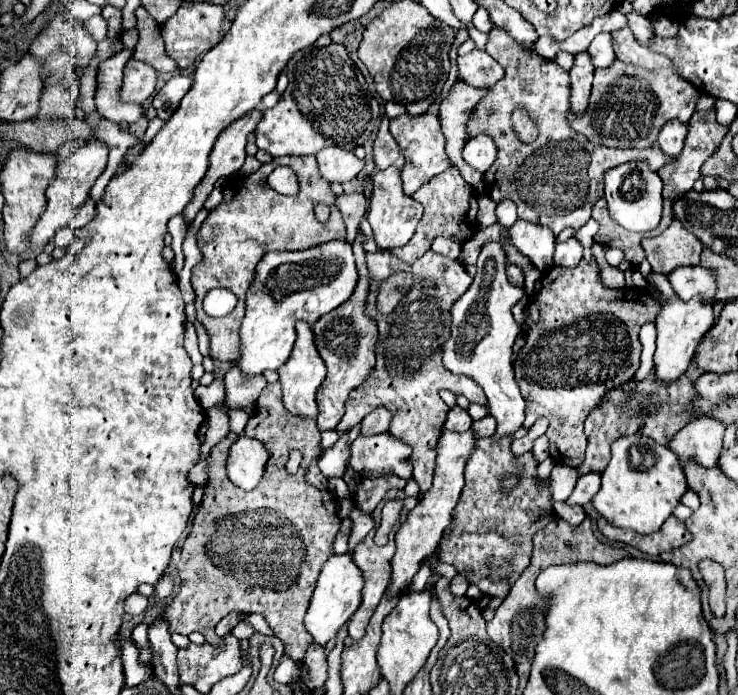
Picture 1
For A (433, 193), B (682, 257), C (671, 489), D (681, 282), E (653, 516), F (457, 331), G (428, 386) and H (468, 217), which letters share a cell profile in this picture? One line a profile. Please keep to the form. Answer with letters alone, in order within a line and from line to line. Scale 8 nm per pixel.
A H
B
C E
D
F
G

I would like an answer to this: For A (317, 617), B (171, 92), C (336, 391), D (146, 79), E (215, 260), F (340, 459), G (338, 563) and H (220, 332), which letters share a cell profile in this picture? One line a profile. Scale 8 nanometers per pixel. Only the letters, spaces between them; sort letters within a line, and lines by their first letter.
A G
B
C
D
E H
F

